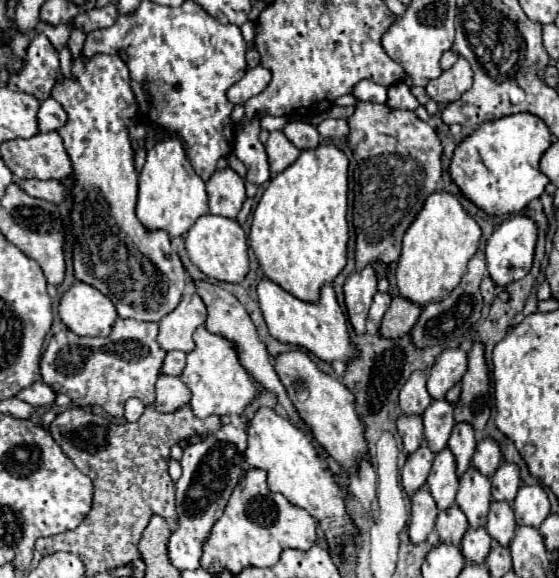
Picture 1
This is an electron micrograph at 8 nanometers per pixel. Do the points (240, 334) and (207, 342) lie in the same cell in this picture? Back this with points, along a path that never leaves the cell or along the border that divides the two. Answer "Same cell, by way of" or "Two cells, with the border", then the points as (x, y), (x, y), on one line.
Two cells, with the border (205, 326), (208, 331), (216, 335), (223, 335), (236, 344), (238, 357), (244, 369), (250, 373), (257, 384)

